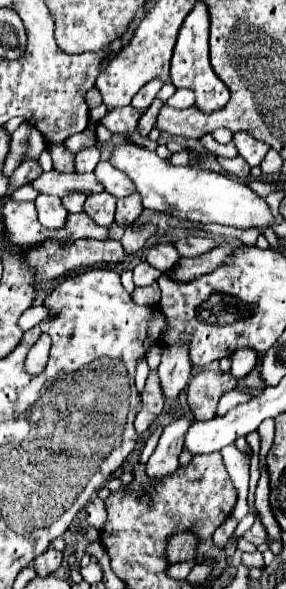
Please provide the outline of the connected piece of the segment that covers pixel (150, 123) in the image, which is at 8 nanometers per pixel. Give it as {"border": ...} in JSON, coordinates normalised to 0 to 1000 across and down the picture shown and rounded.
{"border":[[[545,166],[545,170],[524,177],[524,183],[490,197],[490,207],[483,207],[483,221],[490,221],[490,228],[517,231],[517,224],[545,214],[545,200],[552,200],[552,190],[559,190],[566,177],[573,177],[573,173],[566,173],[559,166]]]}

